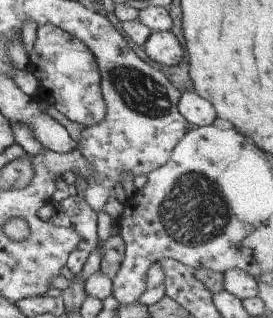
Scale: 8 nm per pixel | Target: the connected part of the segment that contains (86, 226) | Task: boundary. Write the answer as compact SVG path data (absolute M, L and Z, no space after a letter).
M78 195L64 199L52 215L54 223L71 227L81 236L81 241L65 264L75 277L83 271L88 257L97 249L97 215Z

